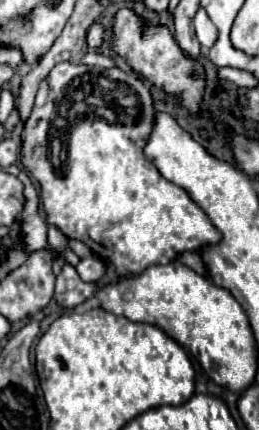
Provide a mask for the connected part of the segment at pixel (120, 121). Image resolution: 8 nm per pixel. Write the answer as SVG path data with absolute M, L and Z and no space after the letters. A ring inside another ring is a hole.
M61 62L57 68L51 70L51 74L41 82L39 92L35 96L35 104L31 110L31 116L25 120L23 124L23 132L21 132L21 140L23 140L23 148L21 148L21 164L23 168L27 168L27 172L31 174L33 180L39 182L41 186L41 200L43 200L43 208L47 214L47 224L57 226L67 238L75 238L81 240L83 244L87 244L95 256L99 258L107 258L111 260L111 264L115 266L119 276L127 276L127 274L141 274L143 270L147 270L149 266L157 266L157 264L167 264L171 262L177 254L185 252L185 250L199 250L205 244L217 244L221 240L221 234L217 232L217 228L209 222L207 214L189 198L189 194L171 184L169 180L165 180L159 170L143 156L143 146L149 138L149 132L153 128L153 120L155 120L155 108L153 108L153 100L151 94L147 90L147 86L141 82L139 76L135 74L125 74L119 68L111 68L111 70L103 70L97 66L77 66L73 62Z

